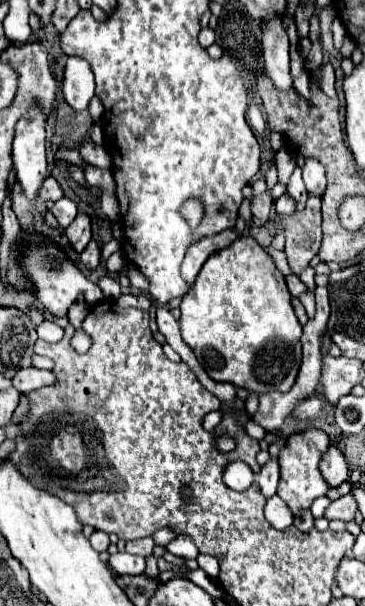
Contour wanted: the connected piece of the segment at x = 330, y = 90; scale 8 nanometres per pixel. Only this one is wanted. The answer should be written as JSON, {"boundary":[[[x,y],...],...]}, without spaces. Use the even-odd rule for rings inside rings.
{"boundary":[[[330,62],[324,64],[324,66],[320,66],[320,74],[322,74],[322,78],[320,78],[320,88],[322,88],[322,92],[324,92],[326,96],[330,96],[330,98],[336,98],[336,75],[334,66],[332,66]]]}

